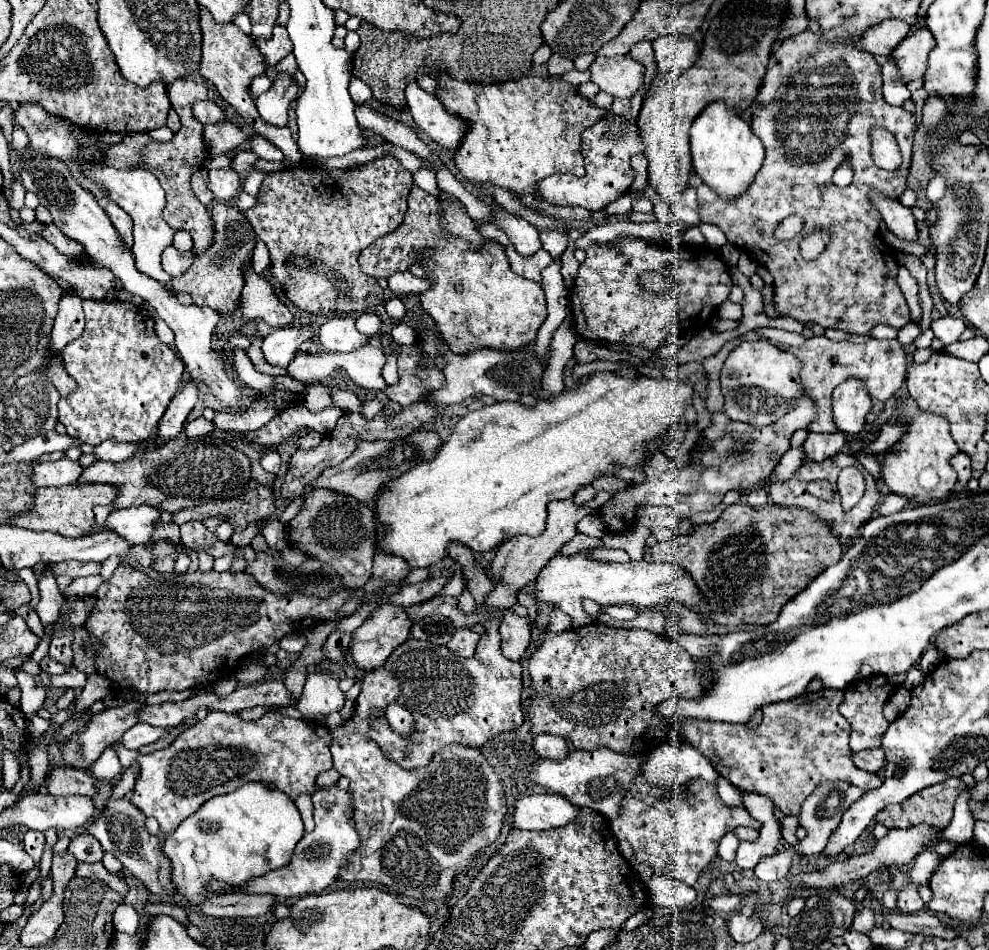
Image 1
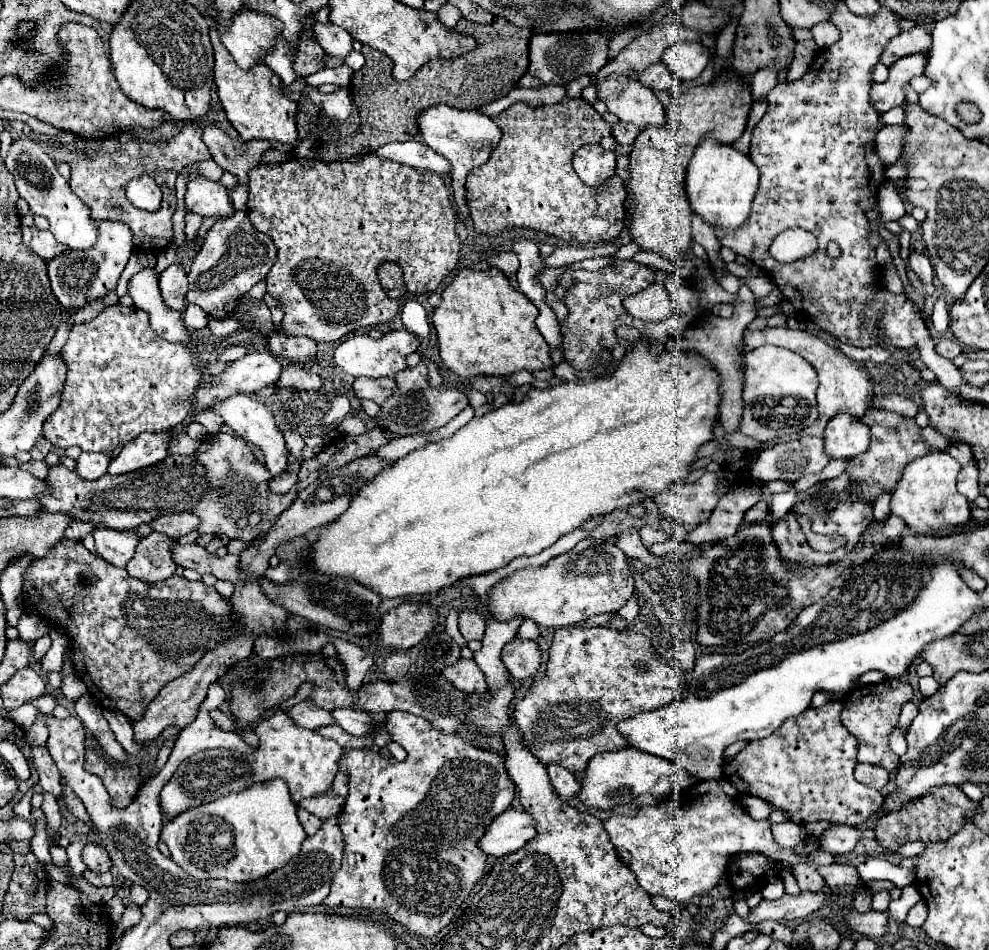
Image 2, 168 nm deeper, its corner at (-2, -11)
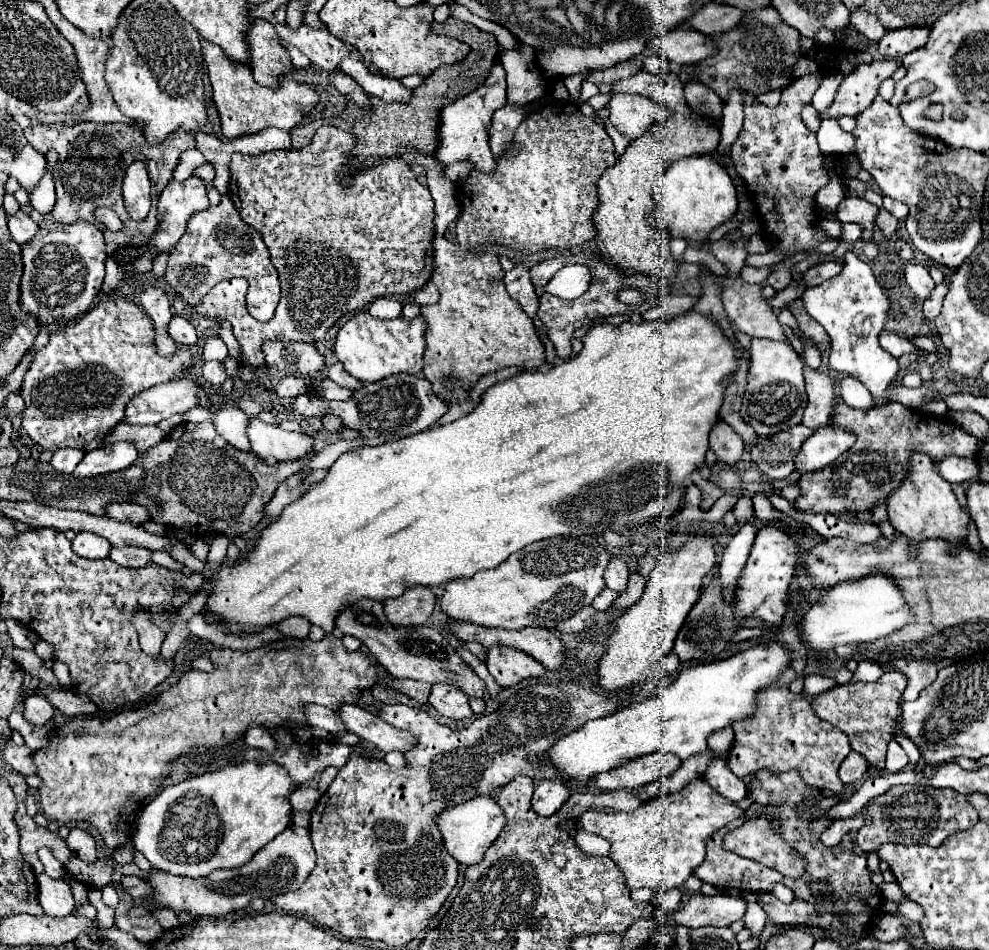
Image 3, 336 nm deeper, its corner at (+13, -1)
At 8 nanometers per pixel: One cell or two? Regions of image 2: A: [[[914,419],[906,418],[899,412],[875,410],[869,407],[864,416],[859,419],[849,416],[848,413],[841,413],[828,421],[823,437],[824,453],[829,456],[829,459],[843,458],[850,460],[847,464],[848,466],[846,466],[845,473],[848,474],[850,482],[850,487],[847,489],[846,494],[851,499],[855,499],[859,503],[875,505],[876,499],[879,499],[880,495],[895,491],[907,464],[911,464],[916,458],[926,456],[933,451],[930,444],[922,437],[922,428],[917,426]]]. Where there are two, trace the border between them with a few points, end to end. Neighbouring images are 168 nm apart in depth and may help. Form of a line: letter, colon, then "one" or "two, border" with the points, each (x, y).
A: two, border (859, 420), (868, 427), (870, 443), (864, 453), (849, 459)

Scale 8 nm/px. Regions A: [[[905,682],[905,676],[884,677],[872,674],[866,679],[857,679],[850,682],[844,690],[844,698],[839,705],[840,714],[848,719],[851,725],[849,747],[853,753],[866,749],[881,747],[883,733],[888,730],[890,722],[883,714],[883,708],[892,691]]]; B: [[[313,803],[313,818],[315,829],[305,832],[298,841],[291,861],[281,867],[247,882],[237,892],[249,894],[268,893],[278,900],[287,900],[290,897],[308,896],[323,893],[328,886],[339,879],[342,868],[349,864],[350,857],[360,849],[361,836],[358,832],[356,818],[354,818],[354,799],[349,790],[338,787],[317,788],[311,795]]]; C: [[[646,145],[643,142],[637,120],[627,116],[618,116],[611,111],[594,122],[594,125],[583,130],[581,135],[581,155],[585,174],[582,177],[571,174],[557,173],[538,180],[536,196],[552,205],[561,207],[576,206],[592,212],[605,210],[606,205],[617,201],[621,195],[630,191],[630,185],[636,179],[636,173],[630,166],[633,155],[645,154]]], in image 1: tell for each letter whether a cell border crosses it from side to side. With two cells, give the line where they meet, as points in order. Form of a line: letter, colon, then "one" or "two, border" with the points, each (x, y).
A: one
B: one
C: one

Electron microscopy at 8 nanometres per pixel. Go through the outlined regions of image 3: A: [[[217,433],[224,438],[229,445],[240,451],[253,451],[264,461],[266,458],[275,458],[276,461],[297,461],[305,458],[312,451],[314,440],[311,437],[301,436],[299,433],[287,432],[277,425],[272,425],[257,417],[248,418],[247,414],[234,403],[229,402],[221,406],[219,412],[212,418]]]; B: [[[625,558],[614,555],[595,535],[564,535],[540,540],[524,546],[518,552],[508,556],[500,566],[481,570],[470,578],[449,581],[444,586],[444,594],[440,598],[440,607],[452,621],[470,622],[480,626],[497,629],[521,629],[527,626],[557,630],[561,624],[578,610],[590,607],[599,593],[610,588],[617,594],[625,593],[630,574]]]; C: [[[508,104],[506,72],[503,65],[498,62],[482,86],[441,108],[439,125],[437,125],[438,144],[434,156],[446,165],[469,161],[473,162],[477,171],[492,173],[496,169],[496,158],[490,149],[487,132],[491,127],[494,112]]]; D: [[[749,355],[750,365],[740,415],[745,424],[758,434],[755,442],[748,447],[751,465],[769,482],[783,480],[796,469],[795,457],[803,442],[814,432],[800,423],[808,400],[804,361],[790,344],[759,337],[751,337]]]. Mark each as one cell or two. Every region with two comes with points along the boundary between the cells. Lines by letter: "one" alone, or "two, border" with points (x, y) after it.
A: two, border (249, 418), (244, 431), (251, 450)
B: two, border (614, 555), (608, 561), (604, 571), (603, 577), (606, 586)
C: one
D: two, border (800, 423), (771, 435), (758, 437)

